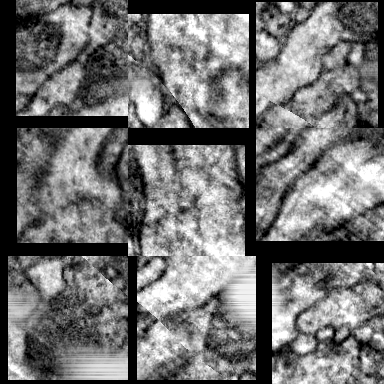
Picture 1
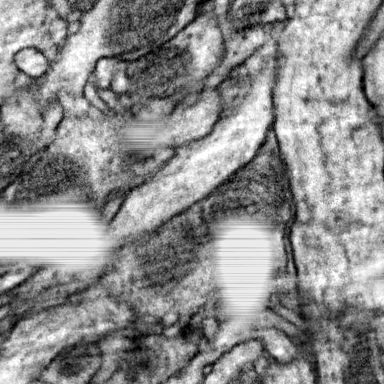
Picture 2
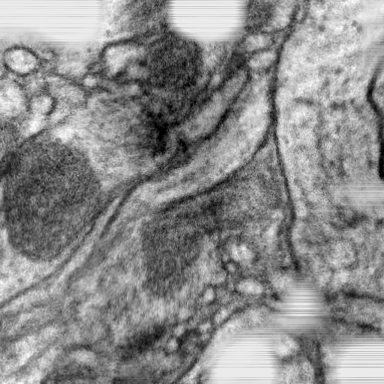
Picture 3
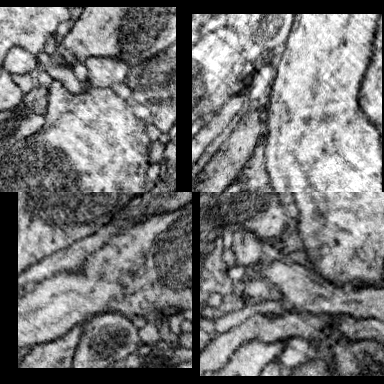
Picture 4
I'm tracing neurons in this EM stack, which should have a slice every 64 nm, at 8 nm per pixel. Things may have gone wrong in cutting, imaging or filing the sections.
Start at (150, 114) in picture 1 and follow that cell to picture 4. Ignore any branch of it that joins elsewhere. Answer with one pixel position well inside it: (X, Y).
(297, 354)

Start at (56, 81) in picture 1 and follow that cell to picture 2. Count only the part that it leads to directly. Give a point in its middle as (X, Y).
(196, 122)

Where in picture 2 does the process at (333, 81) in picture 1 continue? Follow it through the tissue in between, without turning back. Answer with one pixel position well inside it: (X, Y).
(77, 105)

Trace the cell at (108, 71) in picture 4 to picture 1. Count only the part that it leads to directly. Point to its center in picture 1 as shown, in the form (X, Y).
(336, 57)

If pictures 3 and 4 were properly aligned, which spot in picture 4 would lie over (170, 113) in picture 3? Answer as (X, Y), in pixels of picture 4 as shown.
(153, 130)

